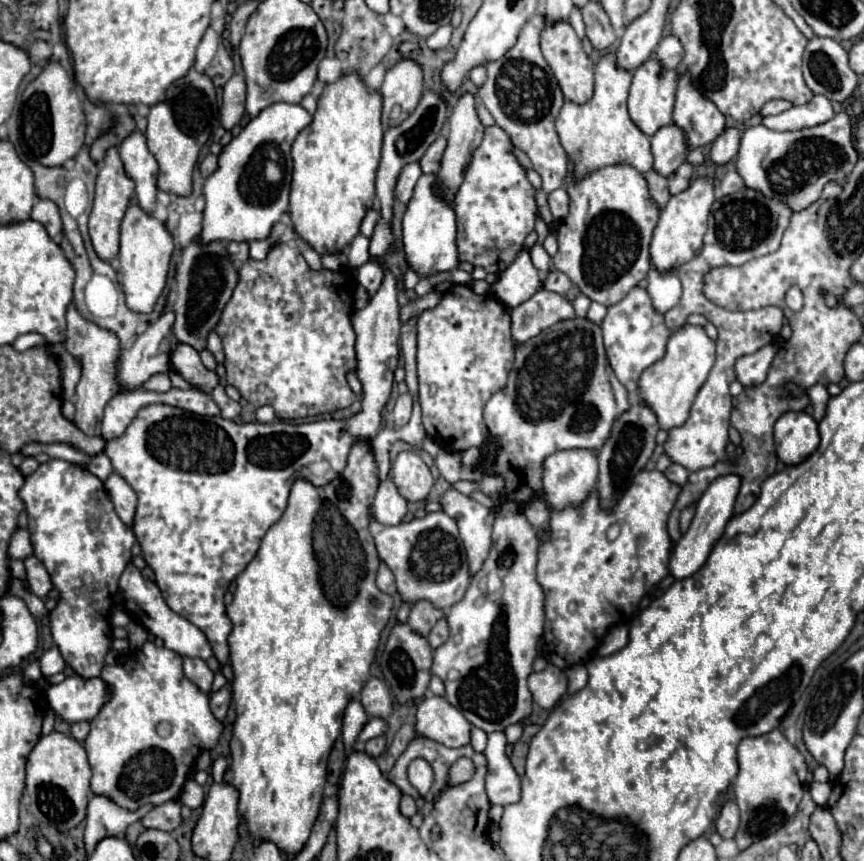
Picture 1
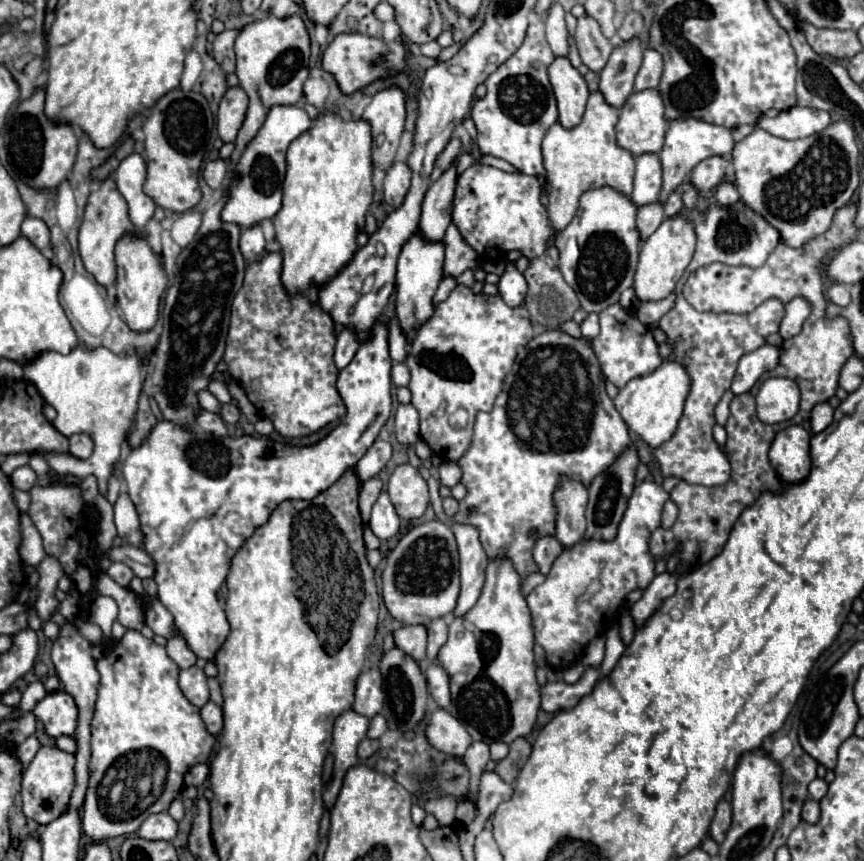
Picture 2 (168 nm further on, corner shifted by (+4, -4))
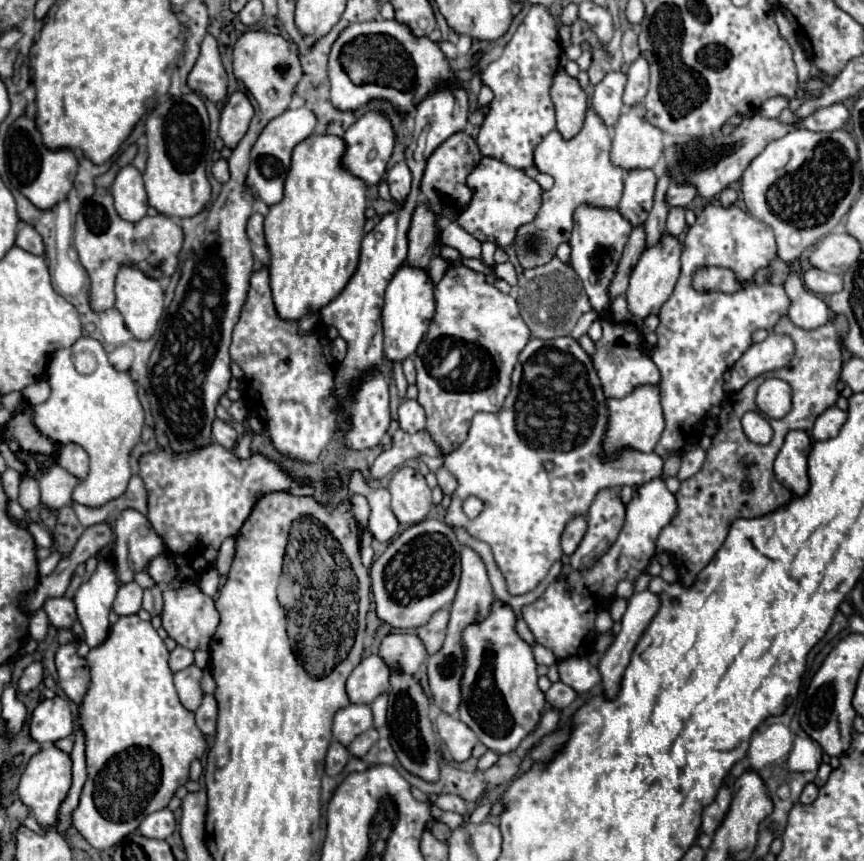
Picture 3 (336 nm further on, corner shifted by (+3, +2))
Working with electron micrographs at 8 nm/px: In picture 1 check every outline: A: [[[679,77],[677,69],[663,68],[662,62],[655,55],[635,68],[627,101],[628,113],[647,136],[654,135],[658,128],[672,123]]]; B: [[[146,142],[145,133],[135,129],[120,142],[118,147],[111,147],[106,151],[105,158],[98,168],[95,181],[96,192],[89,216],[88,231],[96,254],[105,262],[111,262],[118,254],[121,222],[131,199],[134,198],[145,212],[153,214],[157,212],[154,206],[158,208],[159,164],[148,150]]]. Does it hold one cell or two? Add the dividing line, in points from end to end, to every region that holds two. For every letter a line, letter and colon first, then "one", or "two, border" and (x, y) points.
A: one
B: two, border (117, 147), (116, 149), (125, 172), (134, 183), (134, 197)

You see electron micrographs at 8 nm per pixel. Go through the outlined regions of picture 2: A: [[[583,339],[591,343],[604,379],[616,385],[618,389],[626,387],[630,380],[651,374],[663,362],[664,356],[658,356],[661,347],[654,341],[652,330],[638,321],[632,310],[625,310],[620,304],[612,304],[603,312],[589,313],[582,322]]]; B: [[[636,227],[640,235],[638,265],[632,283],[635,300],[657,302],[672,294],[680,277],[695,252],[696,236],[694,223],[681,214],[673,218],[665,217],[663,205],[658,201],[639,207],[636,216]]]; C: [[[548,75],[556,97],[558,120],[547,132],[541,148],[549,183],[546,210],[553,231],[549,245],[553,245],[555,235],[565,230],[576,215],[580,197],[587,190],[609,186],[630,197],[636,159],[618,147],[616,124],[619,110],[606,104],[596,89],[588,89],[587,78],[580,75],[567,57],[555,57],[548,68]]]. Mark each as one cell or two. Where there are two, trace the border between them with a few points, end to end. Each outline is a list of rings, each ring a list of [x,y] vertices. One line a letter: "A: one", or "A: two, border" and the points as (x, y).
A: two, border (599, 314), (599, 331), (590, 342)
B: two, border (664, 216), (659, 226), (641, 245)
C: two, border (591, 91), (588, 94), (581, 119), (576, 125), (566, 128), (557, 123)

